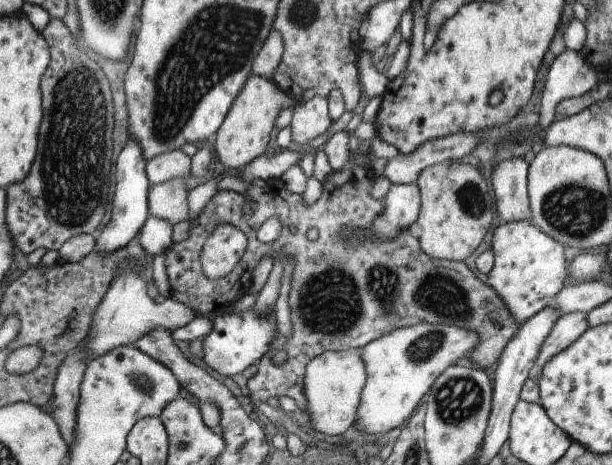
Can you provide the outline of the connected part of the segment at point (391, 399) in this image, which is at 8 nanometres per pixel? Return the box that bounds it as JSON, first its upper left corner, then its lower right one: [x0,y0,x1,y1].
[352,322,477,436]

